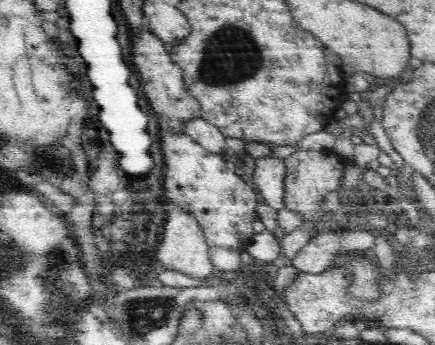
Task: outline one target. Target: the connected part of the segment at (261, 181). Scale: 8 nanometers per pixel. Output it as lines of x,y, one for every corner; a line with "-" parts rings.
270,153
257,158
254,164
252,181
259,189
262,203
280,210
284,207
286,164

